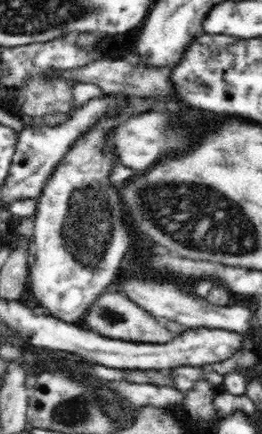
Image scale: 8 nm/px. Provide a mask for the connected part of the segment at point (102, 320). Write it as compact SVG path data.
M103 294L99 296L89 306L80 322L80 325L84 326L87 331L94 332L102 337L126 342L165 343L176 338L172 332L163 327L161 320L154 318L149 312L146 312L122 294Z

